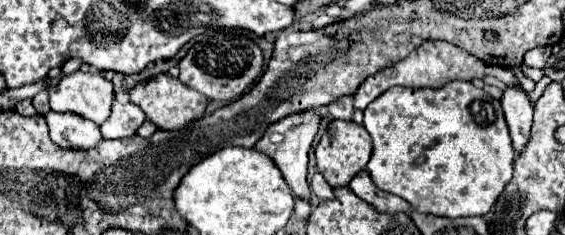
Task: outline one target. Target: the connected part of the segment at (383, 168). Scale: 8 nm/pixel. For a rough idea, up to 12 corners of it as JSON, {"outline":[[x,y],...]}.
{"outline":[[471,82],[365,108],[371,180],[421,214],[485,216],[513,176]]}

